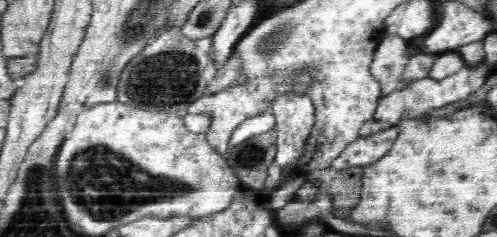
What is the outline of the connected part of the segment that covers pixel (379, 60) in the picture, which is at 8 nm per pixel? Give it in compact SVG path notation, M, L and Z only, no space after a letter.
M399 34L385 35L379 45L371 64L371 73L381 82L382 95L408 88L411 84L402 84L400 75L409 62L411 53L407 51L408 40Z

